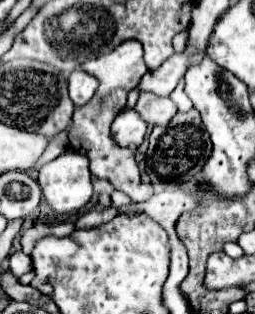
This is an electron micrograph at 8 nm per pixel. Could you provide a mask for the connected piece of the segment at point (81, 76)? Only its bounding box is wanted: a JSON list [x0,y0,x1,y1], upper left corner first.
[69,70,97,106]

